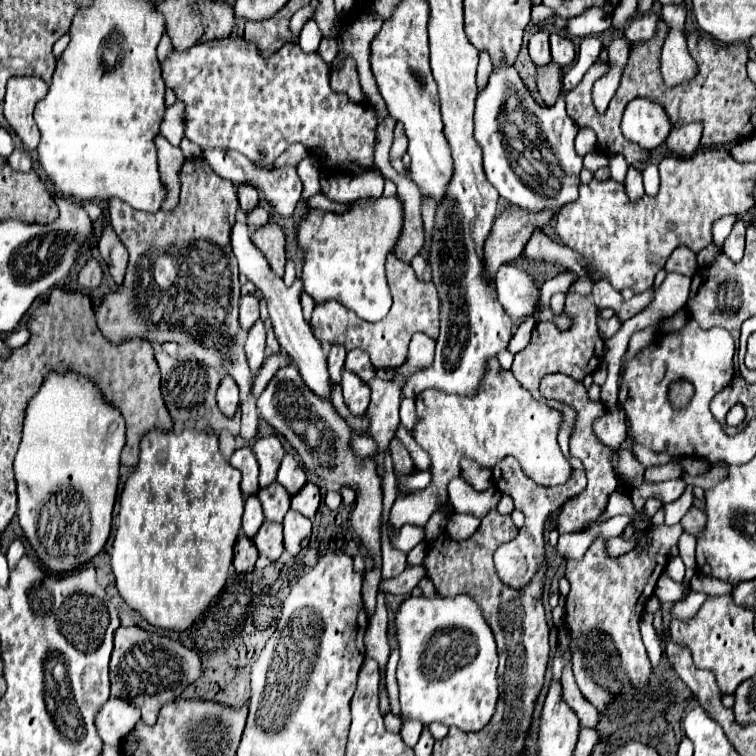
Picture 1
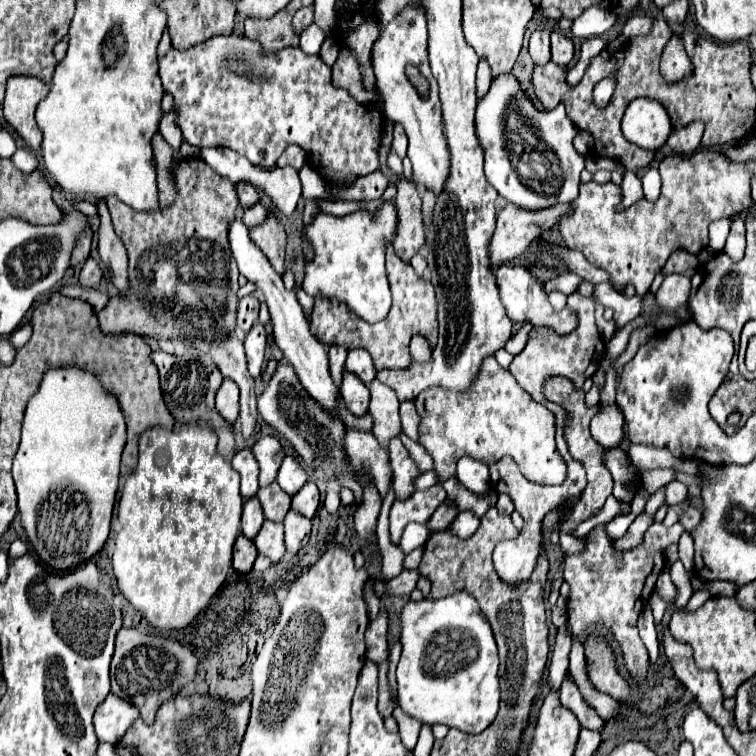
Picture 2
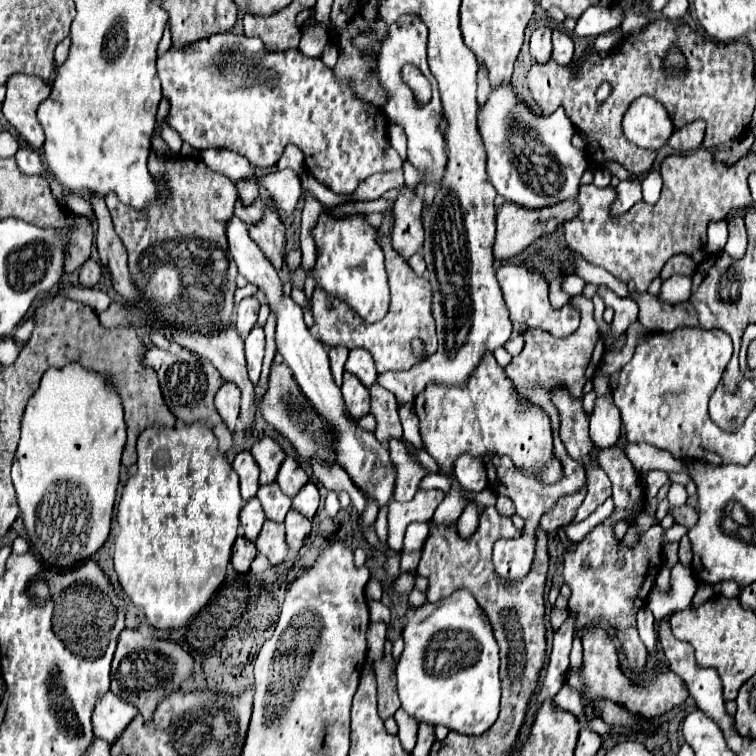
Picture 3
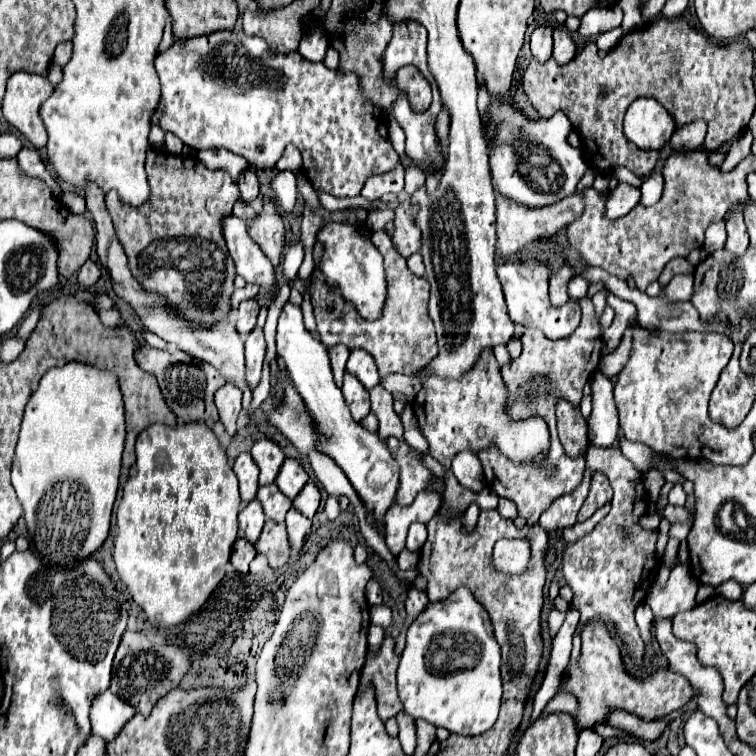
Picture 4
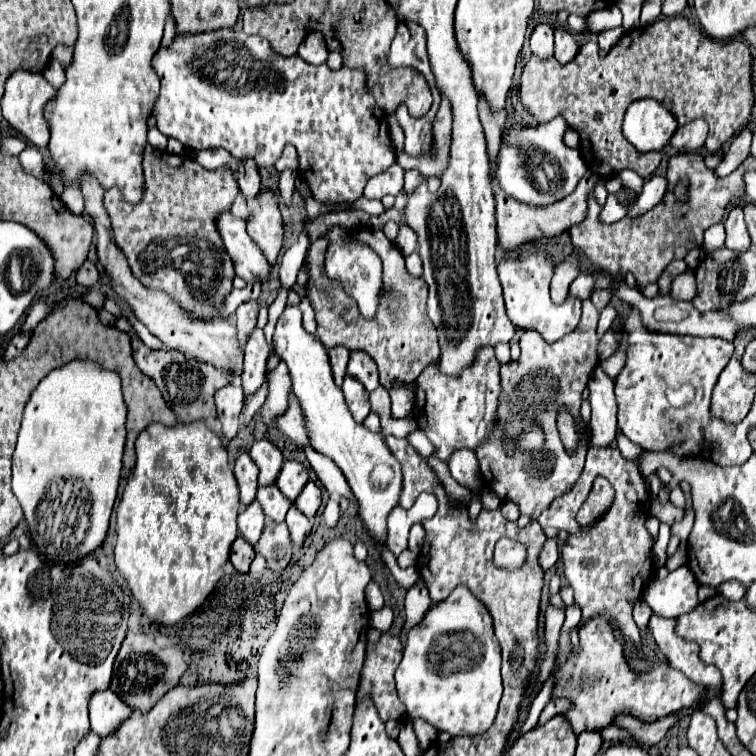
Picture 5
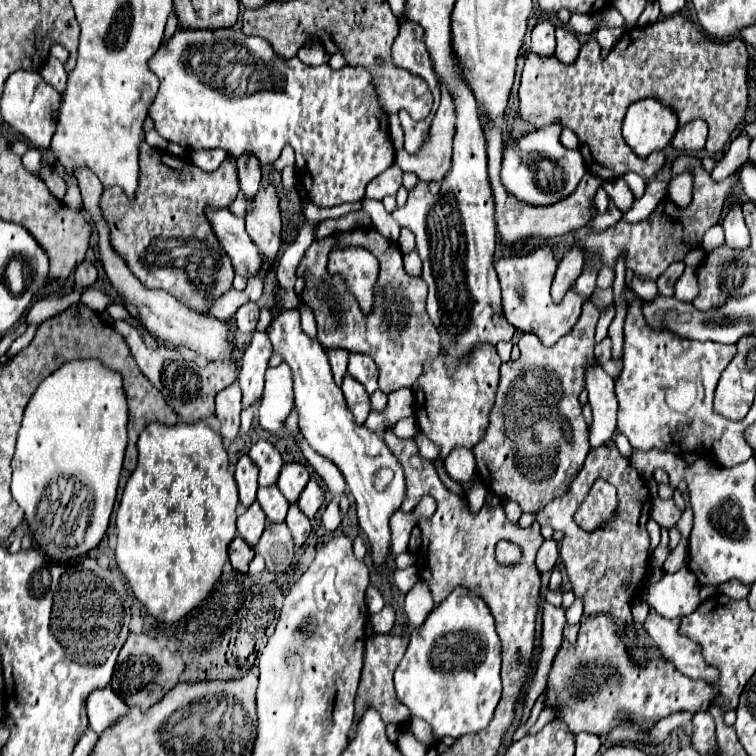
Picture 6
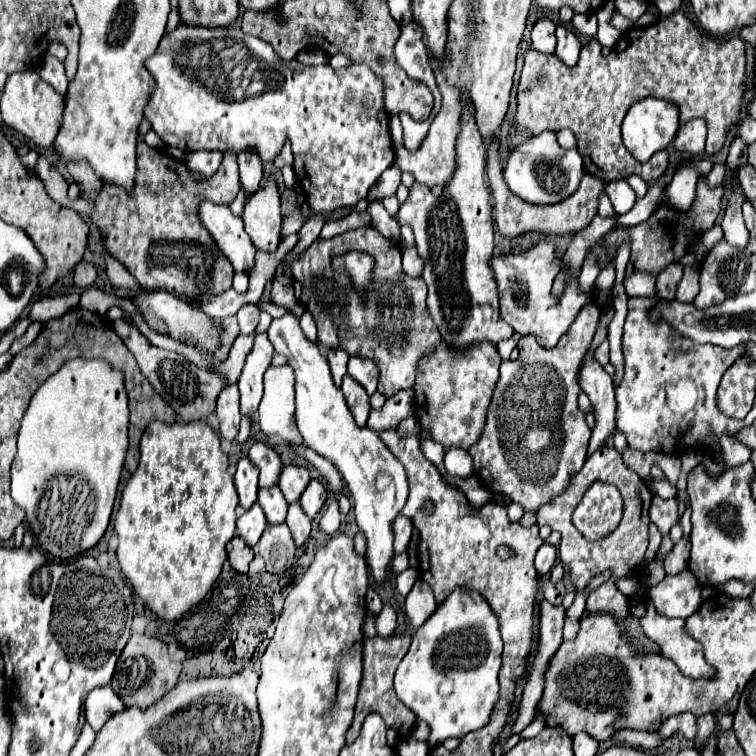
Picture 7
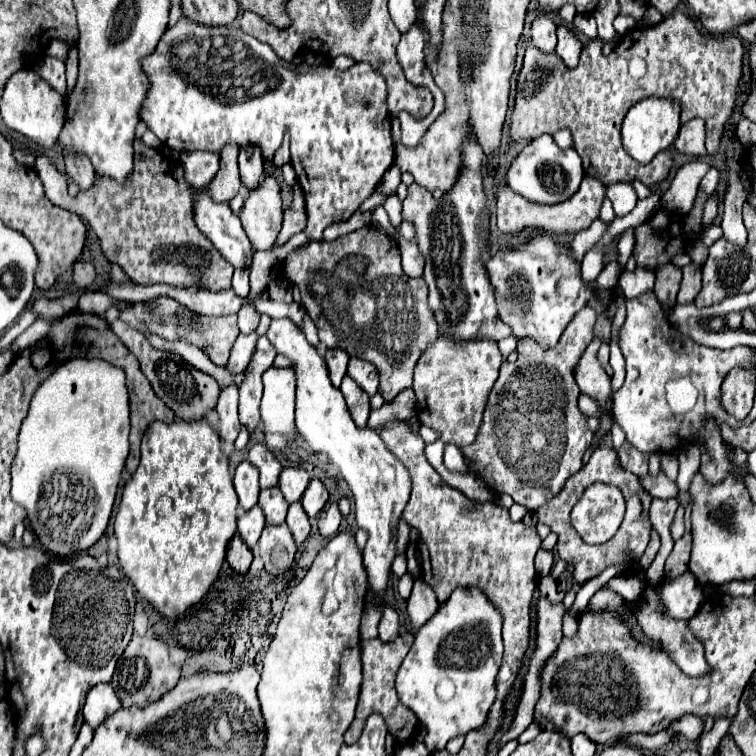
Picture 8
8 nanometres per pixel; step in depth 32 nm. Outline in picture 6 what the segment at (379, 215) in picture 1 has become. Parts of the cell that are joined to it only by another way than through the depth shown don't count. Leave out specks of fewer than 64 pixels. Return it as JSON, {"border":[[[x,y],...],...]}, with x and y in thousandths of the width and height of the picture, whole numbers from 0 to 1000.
{"border":[[[439,328],[434,336],[434,360],[452,365],[458,381],[468,389],[481,415],[492,413],[500,376],[500,344],[484,328]]]}

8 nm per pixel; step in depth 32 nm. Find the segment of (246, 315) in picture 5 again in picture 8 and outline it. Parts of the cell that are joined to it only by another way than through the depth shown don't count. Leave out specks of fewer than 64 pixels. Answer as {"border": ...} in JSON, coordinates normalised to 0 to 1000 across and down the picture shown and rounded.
{"border":[[[323,402],[315,413],[315,431],[317,431],[317,439],[320,442],[331,442],[339,437],[341,431],[341,423],[344,423],[344,415],[339,413],[339,407],[333,402]]]}

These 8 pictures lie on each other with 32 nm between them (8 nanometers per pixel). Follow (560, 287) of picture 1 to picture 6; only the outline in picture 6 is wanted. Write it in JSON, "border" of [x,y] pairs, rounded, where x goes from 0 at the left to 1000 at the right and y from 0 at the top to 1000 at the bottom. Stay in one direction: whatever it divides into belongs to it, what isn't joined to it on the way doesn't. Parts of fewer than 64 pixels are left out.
{"border":[[[772,354],[772,360],[765,365],[765,370],[757,376],[757,384],[762,389],[767,389],[770,394],[780,394],[786,381],[788,381],[788,365],[791,365],[791,357],[786,354]]]}

